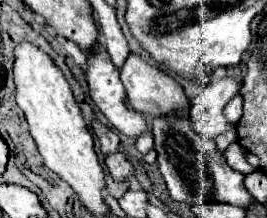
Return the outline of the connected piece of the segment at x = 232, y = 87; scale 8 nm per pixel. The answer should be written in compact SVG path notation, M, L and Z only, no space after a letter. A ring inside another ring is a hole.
M223 78L203 90L191 110L193 128L199 136L205 136L205 140L215 140L233 128L233 124L223 116L223 108L239 92L239 88L241 84L235 78Z

